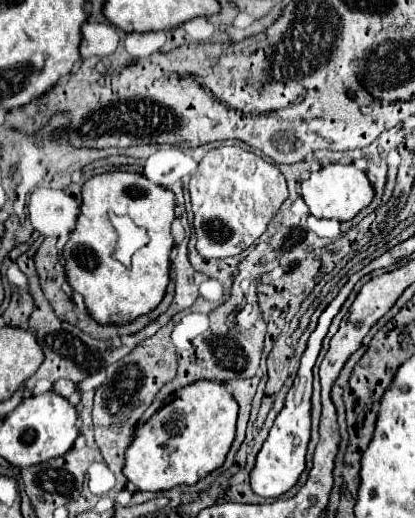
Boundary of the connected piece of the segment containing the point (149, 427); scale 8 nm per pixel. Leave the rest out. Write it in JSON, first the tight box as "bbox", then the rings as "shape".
{"bbox":[124,381,238,493],"shape":[[[198,381],[188,387],[182,387],[172,403],[164,405],[158,413],[154,413],[148,419],[146,425],[138,427],[138,433],[126,451],[124,475],[128,477],[130,483],[138,487],[138,491],[156,493],[156,491],[170,491],[178,485],[196,485],[208,473],[222,467],[236,437],[236,413],[238,413],[236,401],[232,401],[232,395],[226,391],[222,383]]]}

